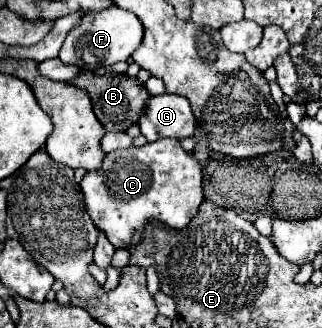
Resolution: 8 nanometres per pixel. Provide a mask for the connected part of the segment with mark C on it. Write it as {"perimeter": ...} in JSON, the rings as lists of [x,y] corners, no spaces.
{"perimeter":[[[161,139],[155,143],[147,143],[143,147],[129,147],[107,153],[101,169],[87,173],[79,185],[85,195],[85,209],[93,219],[93,225],[105,233],[107,241],[115,249],[127,249],[141,243],[143,229],[149,221],[161,221],[171,229],[183,229],[203,203],[201,179],[203,175],[199,161],[191,153],[183,151],[177,139]]]}

